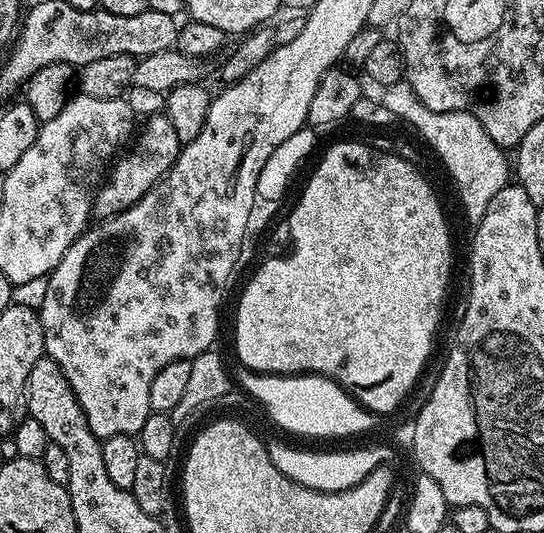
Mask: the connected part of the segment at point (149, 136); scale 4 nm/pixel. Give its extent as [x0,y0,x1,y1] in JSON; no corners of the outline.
[92,115,182,218]

